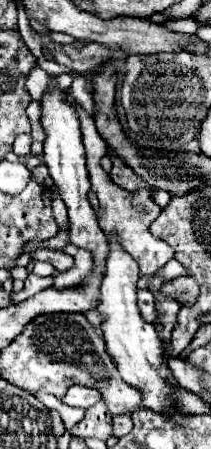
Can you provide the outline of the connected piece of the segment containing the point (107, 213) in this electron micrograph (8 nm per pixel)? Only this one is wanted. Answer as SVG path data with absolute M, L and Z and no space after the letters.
M79 107L79 119L83 125L83 145L85 145L85 153L87 153L87 169L89 169L89 177L91 177L91 189L97 193L97 199L99 199L97 221L105 233L117 233L119 235L119 243L123 245L123 249L127 253L131 253L131 257L139 263L141 275L153 275L159 267L163 267L169 259L173 259L173 249L165 241L153 237L149 231L149 225L161 213L161 207L157 207L151 201L153 189L125 191L125 189L117 187L115 183L111 183L109 173L105 173L99 165L99 159L107 151L107 143L103 141L99 131L95 129L93 117L89 117L81 107Z

